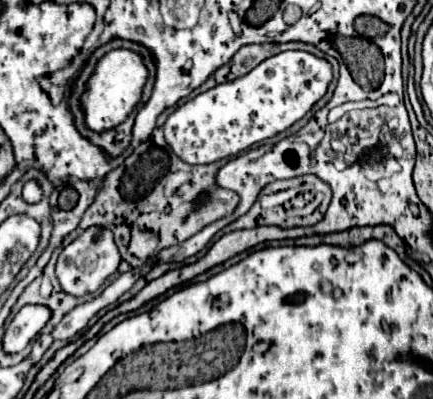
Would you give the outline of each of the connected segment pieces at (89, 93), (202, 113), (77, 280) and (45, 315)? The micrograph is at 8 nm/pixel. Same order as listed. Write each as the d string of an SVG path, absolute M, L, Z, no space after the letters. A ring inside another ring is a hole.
M117 48L107 52L103 58L99 58L89 80L85 82L85 92L79 98L85 116L85 126L93 132L107 132L119 126L121 122L125 122L125 118L141 100L141 92L147 82L147 76L149 70L143 64L143 58L133 50Z
M303 50L279 52L263 60L245 76L217 84L215 88L181 104L163 126L165 140L187 164L209 164L235 156L265 138L285 132L301 120L311 106L325 96L331 80L331 64L325 58L317 58L315 54ZM197 136L201 140L195 140ZM193 144L199 146L189 154L189 146Z
M101 227L88 228L75 242L63 248L57 260L57 280L67 294L85 296L89 292L95 292L119 268L119 250L113 242L113 232L98 228Z
M26 305L15 314L15 318L9 322L5 338L3 338L3 350L7 354L21 352L49 322L51 310L42 305Z

